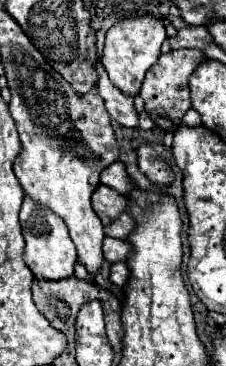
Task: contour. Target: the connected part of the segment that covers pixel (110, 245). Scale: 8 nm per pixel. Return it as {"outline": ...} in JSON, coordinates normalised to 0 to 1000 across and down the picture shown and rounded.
{"outline":[[[469,645],[456,661],[460,705],[487,719],[558,716],[588,686],[584,672],[553,656]]]}

